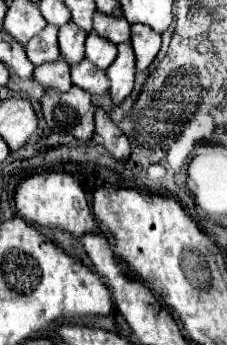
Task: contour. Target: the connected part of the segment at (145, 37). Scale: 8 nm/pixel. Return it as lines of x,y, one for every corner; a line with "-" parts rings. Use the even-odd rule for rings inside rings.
144,24
132,26
132,48
136,54
136,72
144,72
160,50
160,36

